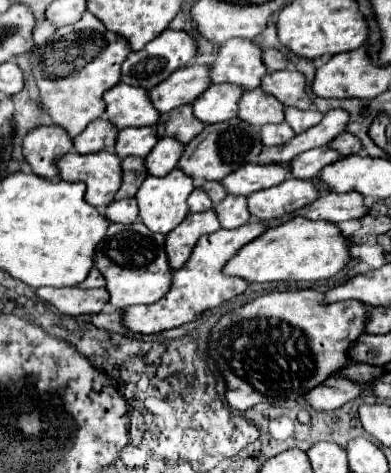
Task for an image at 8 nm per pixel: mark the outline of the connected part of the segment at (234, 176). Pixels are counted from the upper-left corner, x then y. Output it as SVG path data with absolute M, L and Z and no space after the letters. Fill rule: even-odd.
M246 163L238 171L226 175L226 179L222 179L222 185L224 185L226 193L246 197L246 195L250 195L254 191L278 185L288 177L290 177L290 173L288 173L286 165Z

